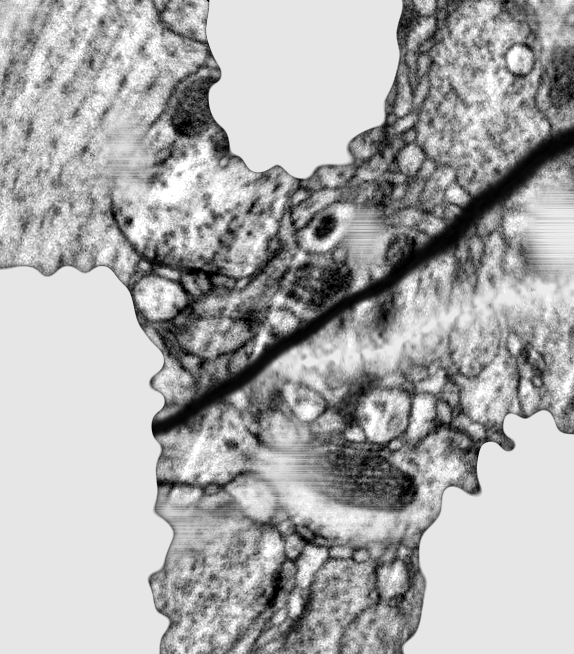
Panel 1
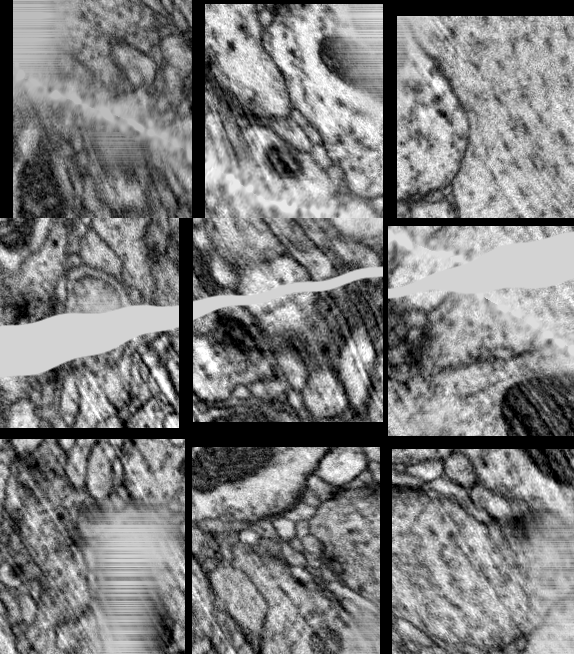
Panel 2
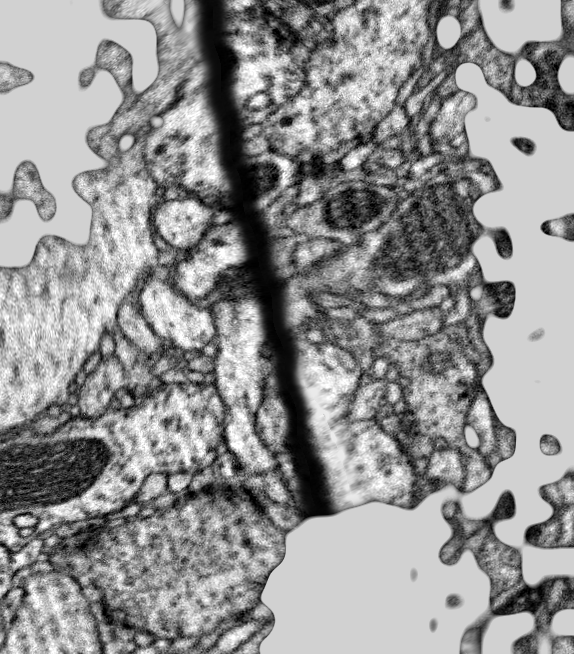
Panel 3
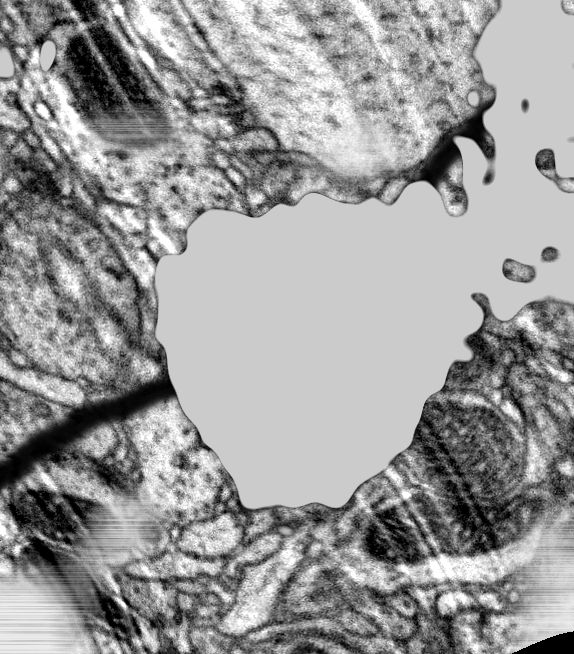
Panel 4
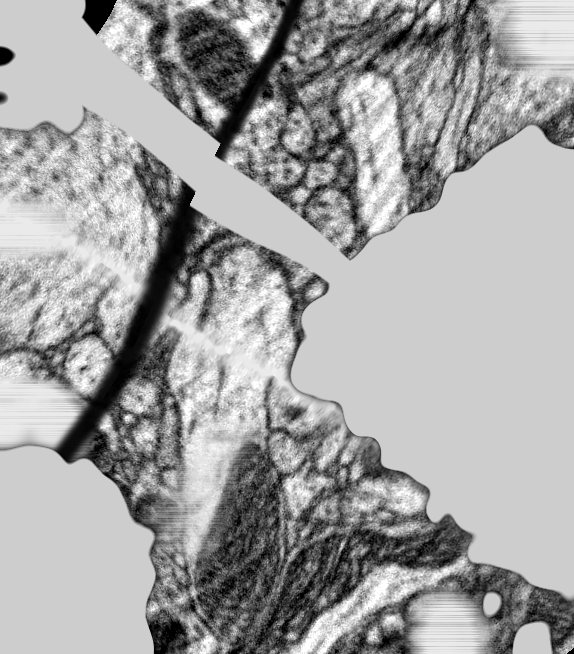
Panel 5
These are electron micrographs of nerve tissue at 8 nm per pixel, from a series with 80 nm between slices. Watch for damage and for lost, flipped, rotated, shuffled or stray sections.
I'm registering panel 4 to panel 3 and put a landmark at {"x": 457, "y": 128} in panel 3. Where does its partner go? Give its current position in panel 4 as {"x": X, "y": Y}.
{"x": 560, "y": 437}

